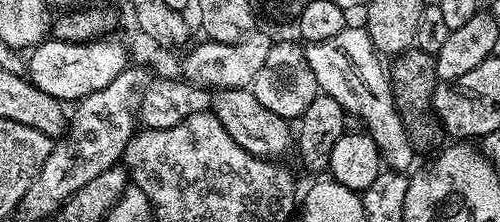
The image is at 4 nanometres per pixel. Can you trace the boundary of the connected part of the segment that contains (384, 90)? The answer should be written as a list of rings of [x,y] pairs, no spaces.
[[[346,25],[339,33],[335,33],[335,37],[308,44],[305,56],[307,65],[311,65],[315,72],[318,88],[324,94],[326,91],[343,110],[350,111],[355,118],[365,122],[364,130],[381,150],[384,166],[394,171],[408,172],[414,166],[415,152],[409,143],[401,114],[393,104],[393,84],[386,68],[385,71],[381,68],[382,56],[373,48],[369,32],[364,26]]]

